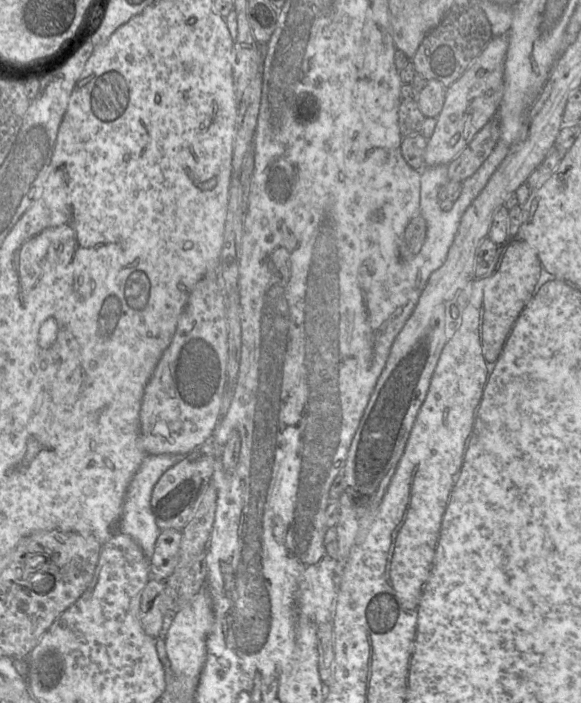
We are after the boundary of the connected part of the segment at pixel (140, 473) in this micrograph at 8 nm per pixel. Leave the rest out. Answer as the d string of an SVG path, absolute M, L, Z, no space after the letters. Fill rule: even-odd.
M177 454L146 455L127 486L117 531L134 539L149 560L162 532L158 528L151 510L153 488L164 472L176 465L184 456Z

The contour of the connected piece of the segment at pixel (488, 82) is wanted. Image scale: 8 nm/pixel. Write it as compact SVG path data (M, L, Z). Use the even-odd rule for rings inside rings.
M507 35L493 37L462 76L446 89L443 108L437 117L433 135L427 142L426 166L448 165L494 117L504 93L504 68L509 41ZM460 133L457 143L449 147L452 137Z

